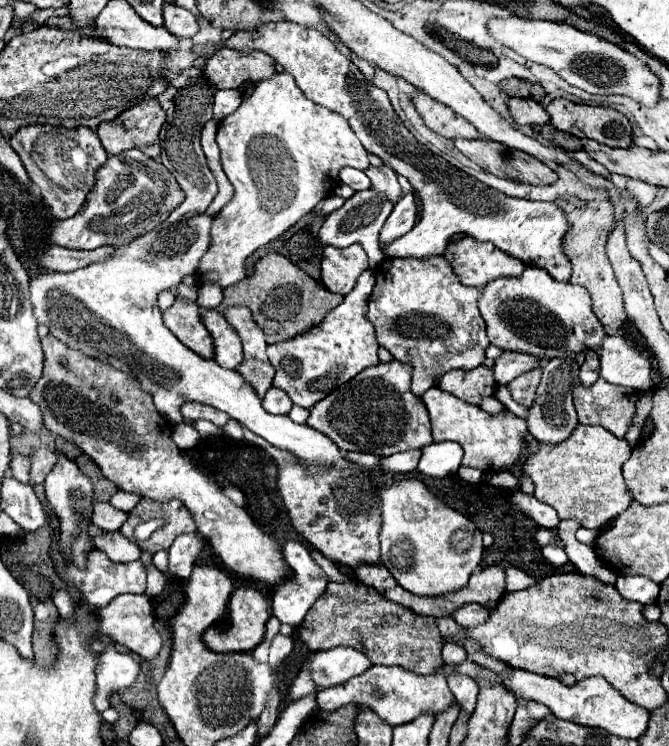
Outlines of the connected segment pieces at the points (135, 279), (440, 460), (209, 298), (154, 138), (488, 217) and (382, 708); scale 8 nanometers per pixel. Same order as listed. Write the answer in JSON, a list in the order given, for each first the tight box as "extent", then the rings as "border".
[{"extent":[30,214,348,476],"border":[[[200,214],[166,228],[154,228],[128,246],[116,248],[116,254],[106,262],[90,264],[68,274],[38,274],[30,282],[36,320],[46,324],[64,344],[134,374],[142,390],[152,394],[158,412],[174,424],[184,422],[180,414],[184,402],[208,404],[226,412],[272,446],[292,452],[304,464],[308,476],[314,476],[322,468],[348,468],[348,460],[328,436],[306,424],[296,424],[288,416],[266,412],[254,388],[236,370],[226,370],[214,360],[200,358],[162,324],[156,296],[166,288],[178,286],[184,276],[196,274],[196,264],[200,264],[200,258],[210,248],[210,226],[212,218]]]},{"extent":[418,442,462,478],"border":[[[434,442],[422,448],[418,470],[430,478],[452,476],[462,460],[462,448],[456,442]]]},{"extent":[198,284,222,308],"border":[[[198,284],[198,306],[216,308],[222,300],[222,288],[218,284]]]},{"extent":[98,100,166,158],"border":[[[146,100],[124,110],[110,122],[98,126],[98,136],[108,154],[118,154],[130,148],[138,148],[156,158],[160,154],[158,132],[166,122],[166,114],[156,100]]]},{"extent":[194,20,572,282],"border":[[[290,20],[260,24],[252,32],[234,32],[222,44],[200,44],[194,48],[204,58],[214,56],[220,48],[236,48],[238,52],[266,52],[276,62],[290,72],[304,92],[304,96],[320,106],[326,106],[332,112],[348,118],[350,128],[358,136],[358,140],[368,148],[368,152],[376,154],[402,174],[412,184],[414,192],[420,198],[422,214],[416,226],[404,234],[400,240],[394,240],[388,248],[388,256],[398,258],[430,258],[440,256],[452,234],[466,234],[480,242],[492,242],[502,252],[522,260],[526,266],[540,266],[552,278],[560,282],[568,282],[572,274],[572,266],[566,260],[562,250],[562,242],[568,234],[568,218],[556,204],[552,202],[530,202],[522,198],[508,198],[502,192],[496,192],[482,184],[480,180],[468,176],[456,166],[448,164],[442,156],[432,154],[424,148],[412,132],[400,122],[390,100],[384,90],[374,86],[364,74],[352,64],[352,60],[336,50],[336,46],[318,30],[300,26]]]},{"extent":[318,666,454,728],"border":[[[372,666],[364,674],[354,676],[342,686],[332,686],[318,692],[318,708],[326,712],[334,712],[346,704],[368,706],[376,714],[380,714],[392,728],[400,724],[408,724],[416,720],[420,714],[434,714],[448,710],[454,702],[454,696],[446,684],[446,676],[432,674],[420,676],[396,666]]]}]

